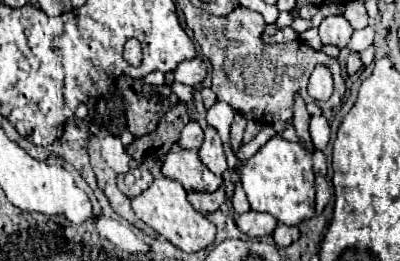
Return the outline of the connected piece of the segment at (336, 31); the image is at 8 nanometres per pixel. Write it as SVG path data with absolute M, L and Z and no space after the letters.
M328 16L320 24L320 38L324 44L334 44L338 48L344 48L350 42L352 26L344 16Z

